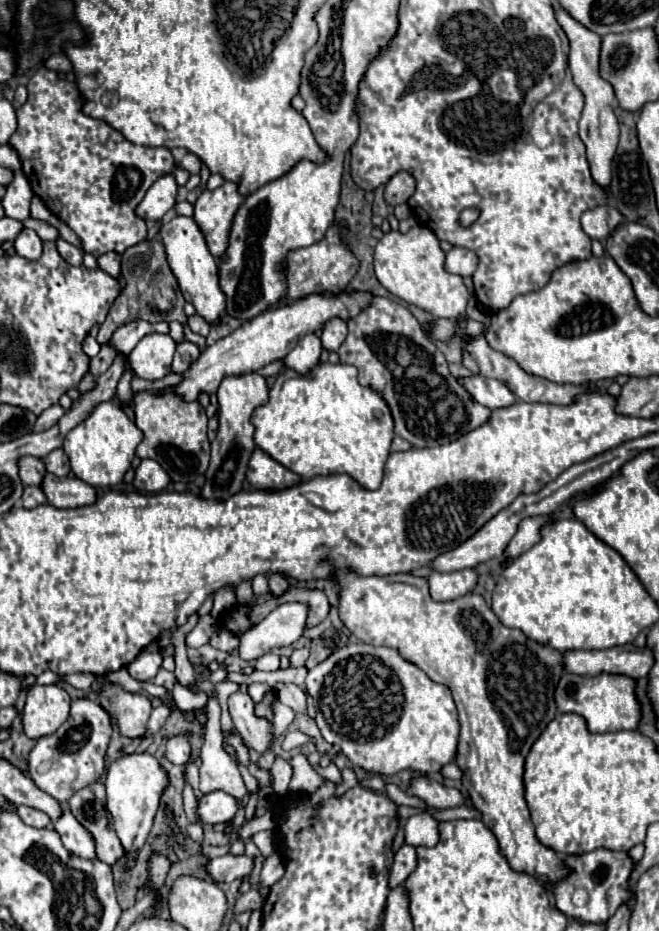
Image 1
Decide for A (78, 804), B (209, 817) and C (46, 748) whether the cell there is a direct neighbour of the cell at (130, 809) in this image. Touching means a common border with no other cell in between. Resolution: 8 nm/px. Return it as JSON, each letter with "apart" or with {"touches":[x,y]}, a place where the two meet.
{"A":{"touches":[112,822]},"B":"apart","C":{"touches":[105,771]}}

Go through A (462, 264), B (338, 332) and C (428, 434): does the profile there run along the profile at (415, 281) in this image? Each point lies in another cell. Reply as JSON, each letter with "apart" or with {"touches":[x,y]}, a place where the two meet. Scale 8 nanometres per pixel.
{"A":{"touches":[447,271]},"B":"apart","C":{"touches":[401,301]}}

